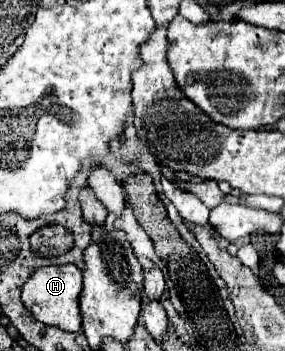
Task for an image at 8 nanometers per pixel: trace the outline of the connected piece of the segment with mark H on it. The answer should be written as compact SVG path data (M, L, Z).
M58 264L38 268L22 286L22 302L32 316L48 326L58 326L66 332L80 332L82 316L78 306L78 294L82 290L82 270L76 264Z

